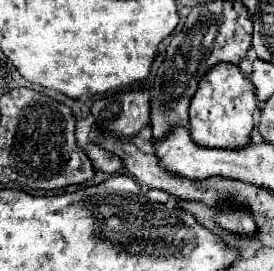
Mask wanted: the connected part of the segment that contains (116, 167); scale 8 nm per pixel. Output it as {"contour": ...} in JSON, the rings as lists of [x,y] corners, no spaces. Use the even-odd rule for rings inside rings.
{"contour":[[[87,144],[83,150],[89,156],[89,160],[93,162],[95,170],[103,170],[103,172],[109,172],[109,174],[119,174],[123,170],[123,164],[119,164],[119,158],[111,156],[111,152],[97,148],[95,144]]]}

